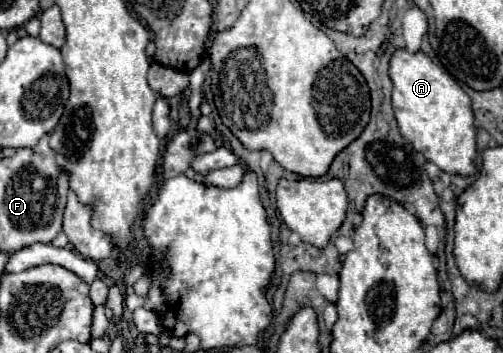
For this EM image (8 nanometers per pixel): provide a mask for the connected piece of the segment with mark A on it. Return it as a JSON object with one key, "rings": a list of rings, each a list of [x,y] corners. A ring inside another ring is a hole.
{"rings":[[[397,50],[391,58],[389,74],[393,80],[393,108],[401,134],[411,142],[411,146],[421,152],[429,162],[437,164],[443,172],[473,176],[477,166],[477,128],[471,110],[471,98],[459,82],[445,68],[423,52],[411,54],[407,50]]]}

